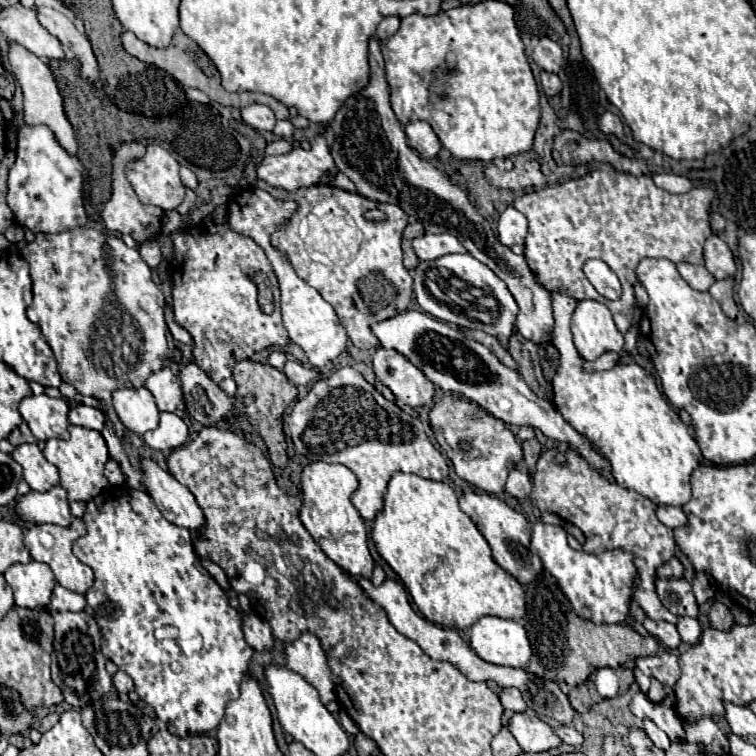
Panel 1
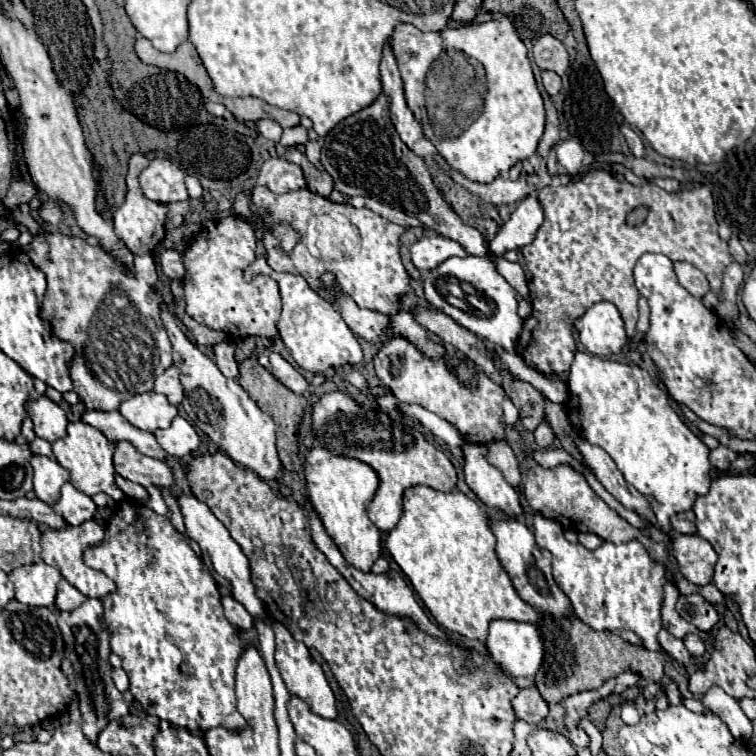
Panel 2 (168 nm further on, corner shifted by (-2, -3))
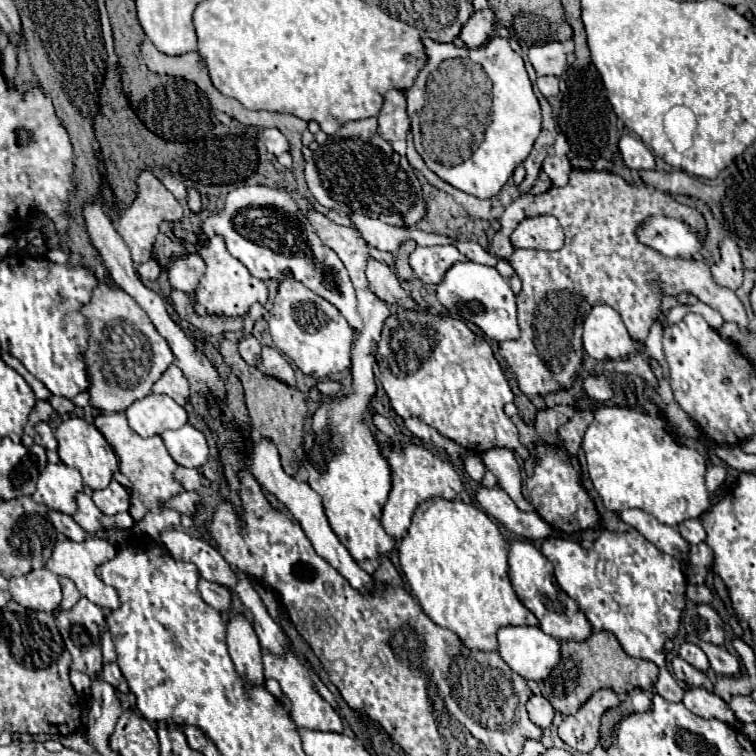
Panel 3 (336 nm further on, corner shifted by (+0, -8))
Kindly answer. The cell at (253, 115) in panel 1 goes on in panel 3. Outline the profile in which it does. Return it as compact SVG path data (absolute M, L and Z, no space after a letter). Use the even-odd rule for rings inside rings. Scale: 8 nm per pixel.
M266 128L264 130L264 142L266 142L268 152L274 154L274 156L280 156L280 154L288 152L288 140L276 128Z

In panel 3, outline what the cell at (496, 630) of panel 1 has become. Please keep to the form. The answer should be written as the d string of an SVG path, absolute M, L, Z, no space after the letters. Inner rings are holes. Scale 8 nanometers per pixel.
M506 626L498 630L498 652L502 660L522 678L542 682L558 666L560 642L534 626Z

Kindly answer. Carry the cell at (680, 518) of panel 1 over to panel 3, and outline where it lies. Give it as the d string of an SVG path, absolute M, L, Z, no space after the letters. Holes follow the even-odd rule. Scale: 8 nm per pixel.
M684 520L680 526L678 526L680 534L684 540L688 540L690 544L700 544L706 540L706 530L702 526L700 520Z

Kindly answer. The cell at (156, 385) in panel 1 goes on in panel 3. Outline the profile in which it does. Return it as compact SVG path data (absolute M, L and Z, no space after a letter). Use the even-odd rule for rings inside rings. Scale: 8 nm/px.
M170 364L168 370L160 376L160 380L154 382L152 392L154 394L168 394L170 398L174 398L178 404L184 406L190 396L190 384L188 384L186 376L182 374L182 370L176 364Z

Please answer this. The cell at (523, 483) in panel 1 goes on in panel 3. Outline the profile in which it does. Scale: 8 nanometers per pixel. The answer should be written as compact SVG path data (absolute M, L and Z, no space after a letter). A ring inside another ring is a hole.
M492 448L482 456L482 460L500 480L500 488L508 492L508 496L516 502L516 506L520 510L532 510L530 502L526 502L520 492L520 468L514 458L514 452L510 452L508 448Z

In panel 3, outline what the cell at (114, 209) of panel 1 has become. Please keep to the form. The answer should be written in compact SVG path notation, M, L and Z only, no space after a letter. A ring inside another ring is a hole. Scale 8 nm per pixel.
M144 170L138 178L138 196L132 202L132 206L122 214L120 222L118 222L118 234L122 236L122 240L126 242L126 246L132 252L132 260L136 264L144 264L152 258L152 246L154 246L154 238L158 234L158 226L164 220L180 220L182 218L182 208L178 204L178 200L172 196L170 190L164 188L164 184L148 170Z

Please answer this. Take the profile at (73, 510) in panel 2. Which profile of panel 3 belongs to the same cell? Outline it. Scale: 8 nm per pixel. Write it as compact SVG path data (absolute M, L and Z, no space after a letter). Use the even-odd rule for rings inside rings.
M80 492L76 496L78 502L78 510L74 514L74 520L86 530L86 532L96 532L96 530L124 530L124 528L132 528L134 520L128 512L124 514L116 514L116 516L106 516L90 498L90 494Z

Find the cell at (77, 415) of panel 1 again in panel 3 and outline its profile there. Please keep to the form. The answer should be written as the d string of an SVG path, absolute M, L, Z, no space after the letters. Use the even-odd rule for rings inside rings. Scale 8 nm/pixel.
M124 412L100 414L100 416L96 416L94 426L104 434L104 438L116 450L116 454L120 458L120 472L128 476L128 480L132 482L134 494L140 498L140 502L146 506L148 512L160 512L162 502L166 502L172 496L184 492L184 486L174 478L174 470L178 468L178 464L168 454L168 450L166 450L160 436L152 436L152 438L138 436L128 426L128 420L126 420Z

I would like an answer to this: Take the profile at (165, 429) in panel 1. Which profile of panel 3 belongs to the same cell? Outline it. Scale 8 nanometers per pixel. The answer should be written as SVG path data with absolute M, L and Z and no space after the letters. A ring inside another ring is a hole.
M184 424L178 430L166 430L162 434L164 444L170 456L186 468L200 468L206 464L210 450L202 430L194 428L192 424Z

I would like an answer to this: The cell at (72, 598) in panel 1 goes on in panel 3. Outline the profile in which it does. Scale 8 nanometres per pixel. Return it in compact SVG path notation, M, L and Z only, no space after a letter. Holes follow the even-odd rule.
M60 576L58 578L60 580L60 586L62 586L62 592L64 592L64 598L62 598L62 610L70 610L78 600L80 600L80 592L78 592L78 588L76 588L76 584L70 580L70 578L66 578L66 576Z

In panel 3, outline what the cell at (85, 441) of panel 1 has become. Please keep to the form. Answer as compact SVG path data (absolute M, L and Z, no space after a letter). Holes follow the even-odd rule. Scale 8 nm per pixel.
M70 418L60 422L56 428L56 440L58 440L58 456L66 466L76 468L84 484L92 490L102 490L110 484L114 470L118 470L118 456L112 450L112 446L106 442L106 438L98 432L94 424L88 424L84 418Z

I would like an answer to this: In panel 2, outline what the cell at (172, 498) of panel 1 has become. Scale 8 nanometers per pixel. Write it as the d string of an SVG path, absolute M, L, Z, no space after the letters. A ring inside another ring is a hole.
M178 495L176 503L180 507L180 513L184 517L184 527L186 527L186 535L196 541L202 549L202 561L208 567L210 575L214 577L214 581L226 589L232 591L232 597L236 601L240 601L250 615L254 617L262 617L268 621L266 611L264 611L264 603L256 597L254 585L250 581L250 567L248 567L248 559L246 555L240 551L238 543L230 537L228 529L214 517L214 513L208 509L206 503L198 501L194 495Z

